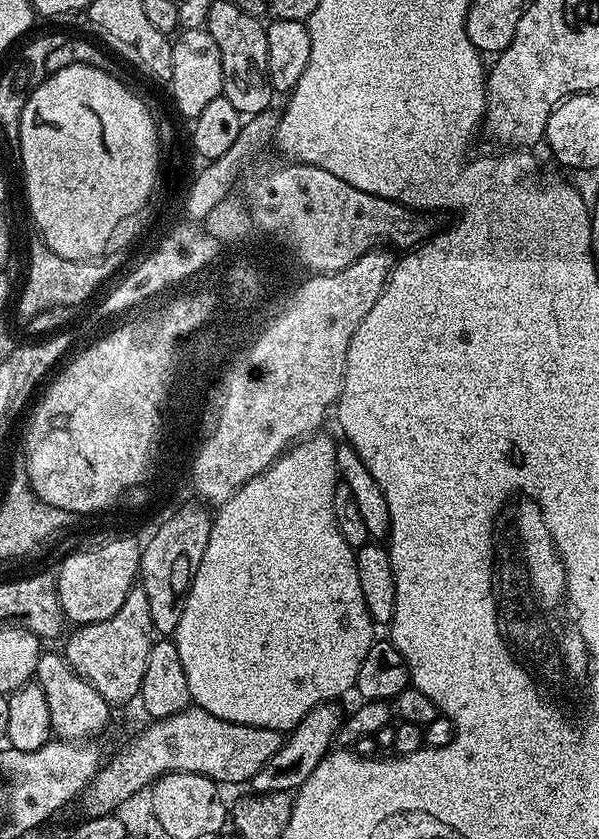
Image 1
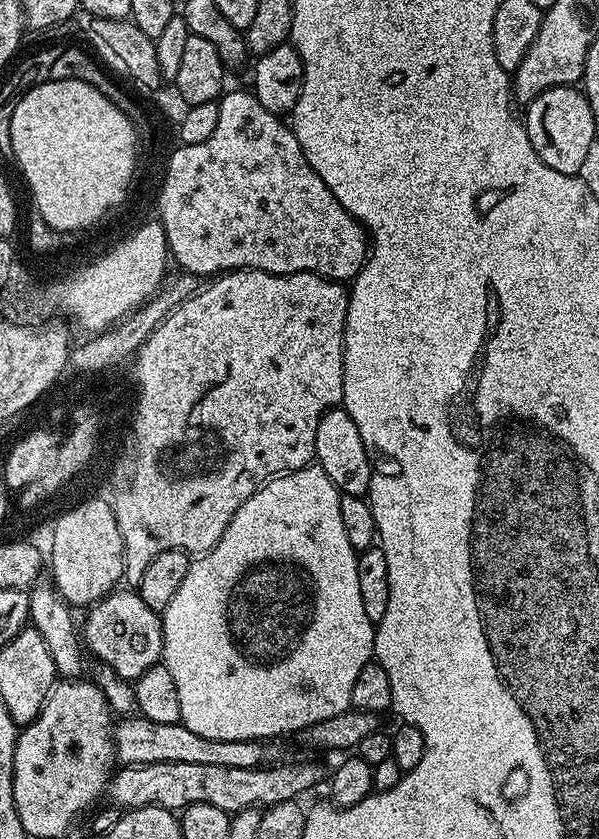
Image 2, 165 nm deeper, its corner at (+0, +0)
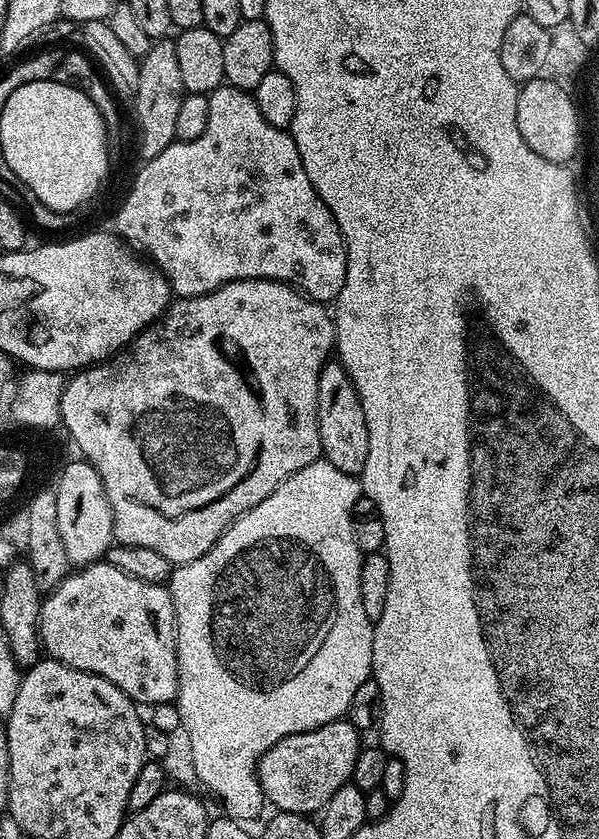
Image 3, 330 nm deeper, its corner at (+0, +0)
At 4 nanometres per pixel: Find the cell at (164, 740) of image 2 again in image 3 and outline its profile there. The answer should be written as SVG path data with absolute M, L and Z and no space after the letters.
M341 718L274 742L256 764L256 777L265 801L281 812L293 812L299 816L319 813L324 804L330 802L334 790L351 781L354 762L358 762L362 747L360 736L361 729Z

